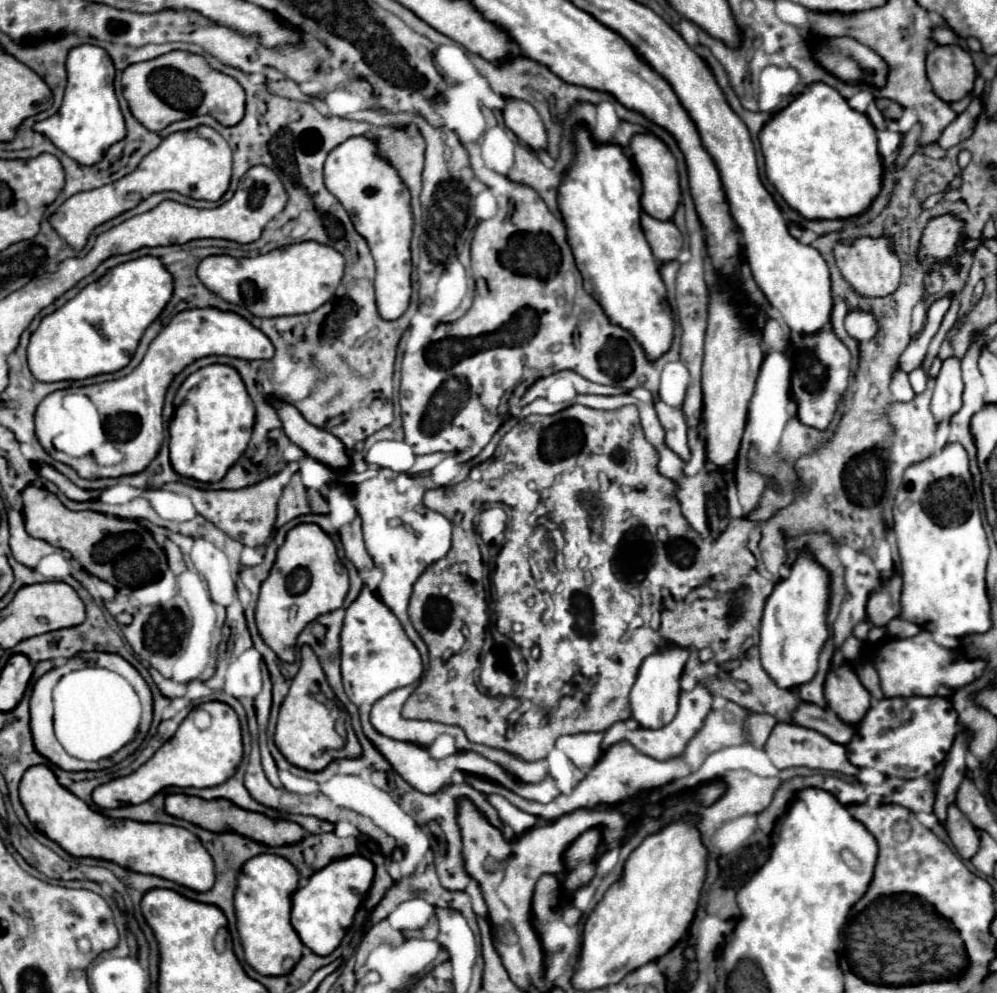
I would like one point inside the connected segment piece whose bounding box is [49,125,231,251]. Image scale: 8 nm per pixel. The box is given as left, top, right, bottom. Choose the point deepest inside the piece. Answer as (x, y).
(197, 163)

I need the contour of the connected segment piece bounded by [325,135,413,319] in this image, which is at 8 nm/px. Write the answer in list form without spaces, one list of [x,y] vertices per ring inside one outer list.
[[[365,135],[349,137],[329,153],[325,161],[325,185],[353,217],[357,233],[369,243],[377,265],[375,295],[381,317],[399,319],[407,311],[413,291],[409,249],[413,237],[413,213],[409,189],[405,187],[397,169],[377,153],[377,139],[369,139]]]

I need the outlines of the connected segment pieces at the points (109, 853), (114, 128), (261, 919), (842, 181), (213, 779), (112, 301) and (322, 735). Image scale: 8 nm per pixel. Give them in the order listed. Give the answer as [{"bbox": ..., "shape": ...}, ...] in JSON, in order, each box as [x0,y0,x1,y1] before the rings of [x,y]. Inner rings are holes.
[{"bbox":[19,765,215,891],"shape":[[[33,765],[33,769],[25,771],[19,785],[19,797],[29,821],[73,857],[113,861],[125,869],[163,877],[195,891],[209,891],[215,883],[213,859],[191,831],[163,823],[139,823],[131,819],[105,817],[93,811],[83,799],[61,787],[53,771],[45,765]]]},{"bbox":[33,45,125,165],"shape":[[[79,45],[69,51],[67,57],[67,89],[61,109],[33,125],[57,145],[65,155],[81,161],[83,165],[95,165],[105,151],[125,137],[125,119],[119,109],[119,101],[113,89],[115,67],[109,53],[97,45]]]},{"bbox":[235,855,303,975],"shape":[[[257,855],[249,859],[235,889],[237,929],[247,963],[261,975],[287,975],[301,959],[303,943],[291,925],[291,895],[299,889],[299,873],[279,855]]]},{"bbox":[759,83,885,221],"shape":[[[813,83],[807,93],[799,95],[789,107],[785,107],[783,111],[779,111],[779,113],[761,129],[759,141],[761,141],[761,151],[763,151],[763,155],[765,155],[765,175],[767,175],[767,179],[775,185],[777,193],[785,199],[785,203],[787,203],[791,209],[795,209],[795,211],[797,211],[803,219],[807,219],[807,221],[849,219],[849,217],[863,215],[863,213],[871,207],[871,203],[877,199],[877,195],[881,193],[881,189],[883,189],[883,171],[885,171],[885,167],[883,167],[883,161],[881,161],[879,151],[877,151],[877,131],[875,131],[873,123],[869,121],[869,117],[867,117],[865,113],[859,113],[859,111],[851,109],[851,107],[847,105],[847,101],[845,101],[833,87],[829,87],[829,85],[825,85],[825,83]]]},{"bbox":[93,701,243,809],"shape":[[[217,701],[201,703],[197,709],[203,709],[211,715],[211,725],[207,729],[197,729],[193,723],[193,715],[189,715],[177,729],[177,733],[157,749],[157,753],[133,771],[127,777],[113,779],[105,785],[99,785],[93,791],[93,801],[97,807],[115,809],[123,805],[137,805],[149,801],[155,793],[165,787],[215,787],[225,783],[241,763],[243,745],[241,745],[241,729],[235,711]]]},{"bbox":[27,255,173,381],"shape":[[[145,255],[109,269],[101,279],[89,283],[79,295],[47,315],[31,335],[27,361],[33,377],[39,381],[77,381],[123,369],[131,361],[143,331],[159,317],[171,293],[173,275],[159,257]],[[95,321],[103,323],[107,339],[101,339],[93,329]]]},{"bbox":[275,645,361,771],"shape":[[[309,645],[301,647],[301,669],[295,675],[291,689],[281,705],[277,731],[275,731],[275,745],[285,755],[285,759],[301,767],[305,771],[321,771],[331,761],[341,757],[359,757],[361,745],[357,741],[347,743],[337,731],[335,721],[341,713],[341,705],[327,683],[327,677],[321,669],[321,663]]]}]

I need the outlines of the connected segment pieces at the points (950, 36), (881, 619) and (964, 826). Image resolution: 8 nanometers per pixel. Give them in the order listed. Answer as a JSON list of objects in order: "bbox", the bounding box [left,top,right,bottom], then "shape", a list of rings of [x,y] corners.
[{"bbox":[933,29,957,45],"shape":[[[937,29],[937,31],[933,31],[933,41],[937,45],[953,45],[957,41],[957,37],[951,29]]]},{"bbox":[867,575,901,627],"shape":[[[891,575],[869,597],[869,603],[867,603],[869,623],[873,627],[885,627],[891,619],[895,619],[901,613],[899,597],[901,597],[901,577]]]},{"bbox":[945,809,979,859],"shape":[[[949,809],[947,811],[947,825],[945,825],[953,847],[963,859],[971,859],[979,851],[979,831],[971,825],[971,821],[959,811]]]}]

